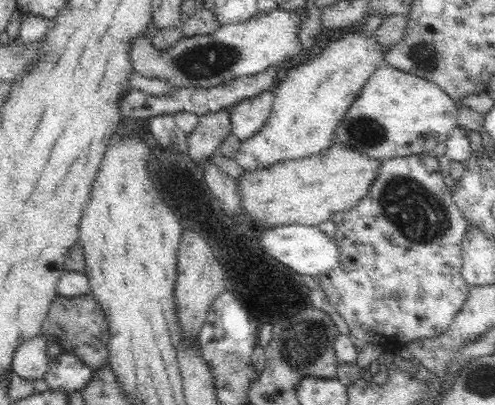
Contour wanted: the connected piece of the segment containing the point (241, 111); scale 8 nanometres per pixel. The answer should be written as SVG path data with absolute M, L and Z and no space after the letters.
M269 89L226 108L231 134L241 143L257 134L257 131L266 125L271 115L273 100L273 89Z

